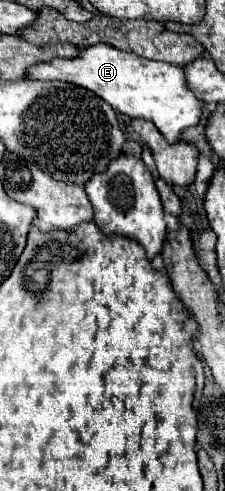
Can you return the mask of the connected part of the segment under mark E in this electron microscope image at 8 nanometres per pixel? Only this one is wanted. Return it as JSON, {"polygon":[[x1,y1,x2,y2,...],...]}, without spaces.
{"polygon":[[104,43,84,47,72,59,52,59,44,63,40,61,36,63,36,67,30,67,26,79,66,81,90,89,98,97,102,97,114,111,128,117,144,117,152,121,168,143,176,143,186,127,196,125,202,117,204,107,204,103,198,101,192,91,188,91,182,67,168,65,164,61,144,59]]}

